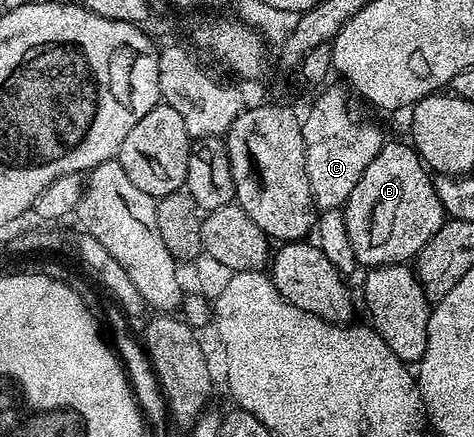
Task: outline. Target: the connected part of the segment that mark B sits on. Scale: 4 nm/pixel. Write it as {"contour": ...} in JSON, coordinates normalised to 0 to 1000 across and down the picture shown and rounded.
{"contour":[[[861,323],[821,325],[774,375],[724,483],[741,568],[764,611],[835,609],[878,593],[943,492],[914,428],[916,400]]]}

